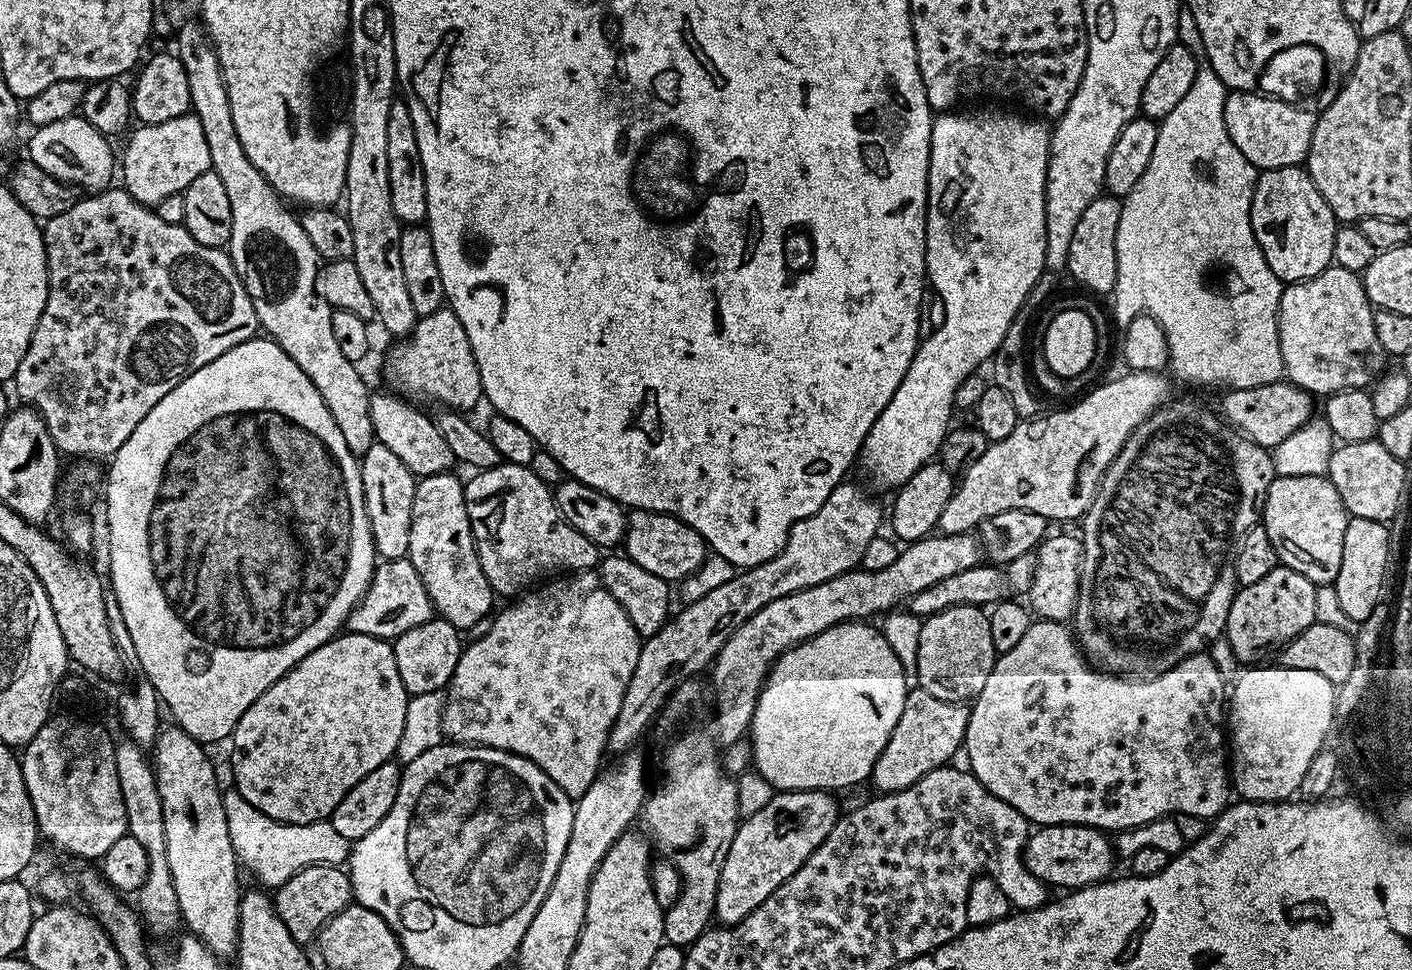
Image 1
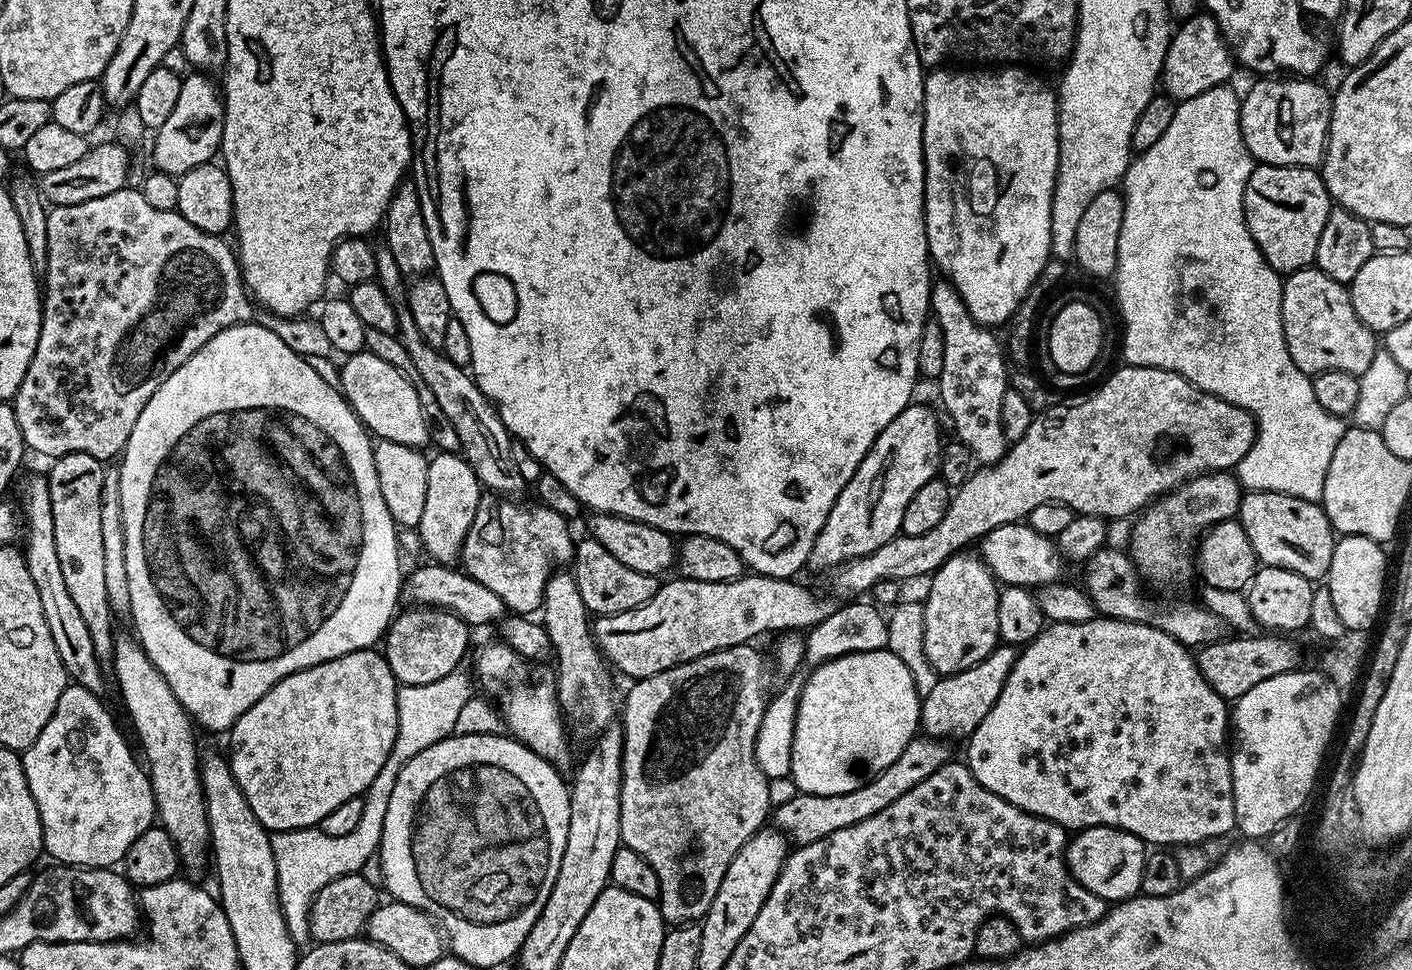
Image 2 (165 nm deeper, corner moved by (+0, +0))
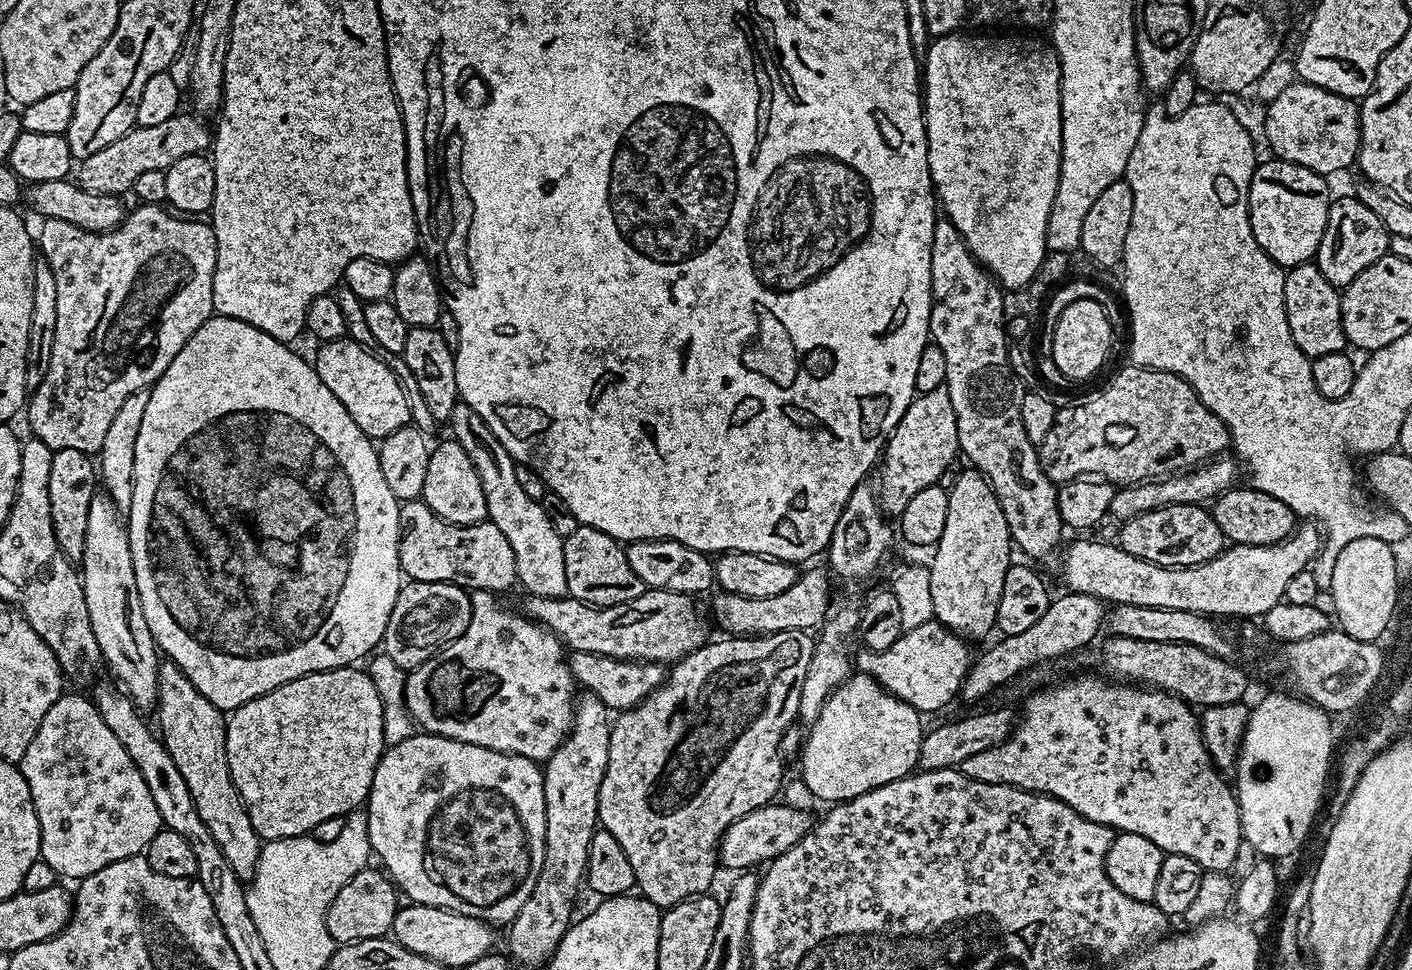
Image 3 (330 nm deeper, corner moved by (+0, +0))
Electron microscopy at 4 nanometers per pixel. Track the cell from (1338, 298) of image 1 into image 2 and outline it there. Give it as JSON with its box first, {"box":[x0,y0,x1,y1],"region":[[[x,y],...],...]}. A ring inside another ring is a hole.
{"box":[1282,266,1378,378],"region":[[[1309,266],[1287,273],[1282,290],[1282,314],[1290,358],[1294,358],[1294,366],[1298,366],[1298,370],[1302,370],[1309,378],[1326,370],[1342,370],[1361,377],[1370,362],[1374,362],[1378,351],[1377,333],[1368,329],[1358,318],[1358,314],[1354,314],[1351,291],[1345,285],[1334,282],[1334,278],[1330,278],[1319,268]]]}

